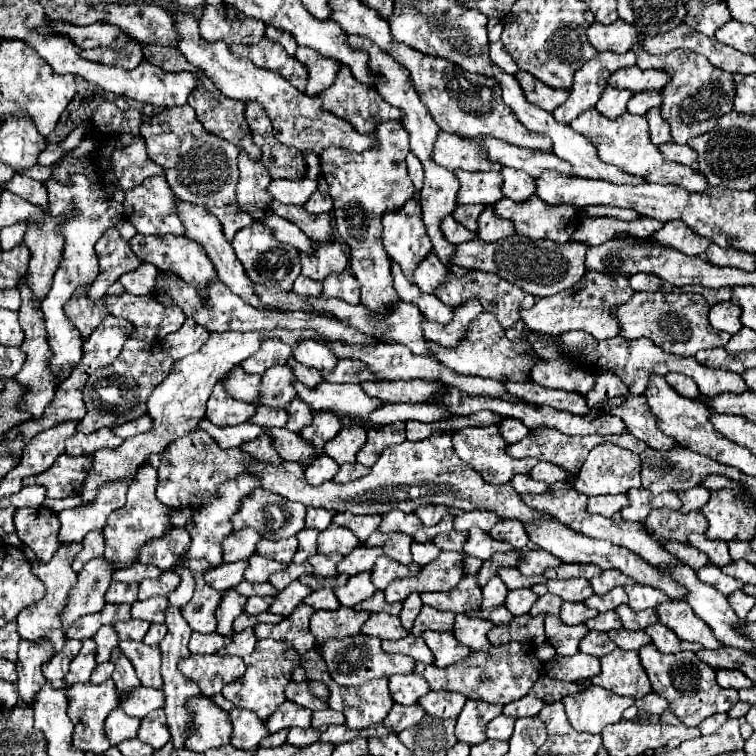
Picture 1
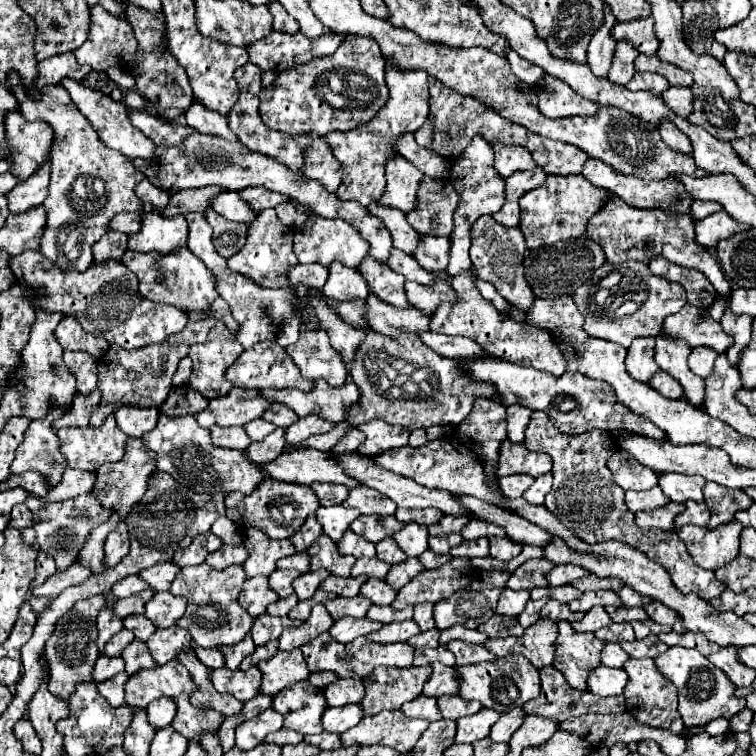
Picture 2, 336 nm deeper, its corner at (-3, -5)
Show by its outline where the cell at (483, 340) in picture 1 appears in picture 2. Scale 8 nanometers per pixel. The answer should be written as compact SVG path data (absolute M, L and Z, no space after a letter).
M375 294L365 298L365 320L381 334L401 334L401 330L419 334L419 330L429 330L429 316L421 314L421 310L389 306Z

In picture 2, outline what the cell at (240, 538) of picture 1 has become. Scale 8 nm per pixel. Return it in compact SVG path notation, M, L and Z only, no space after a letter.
M223 544L217 552L209 554L207 564L213 566L215 570L223 570L223 568L227 568L227 566L231 566L231 564L243 564L245 558L247 558L247 554L249 554L249 552L245 550L243 544L241 544L241 546Z

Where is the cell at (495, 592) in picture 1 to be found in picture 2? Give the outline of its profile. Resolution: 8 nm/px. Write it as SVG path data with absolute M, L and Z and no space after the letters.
M503 590L501 598L497 602L497 614L505 616L519 616L529 600L529 592L513 592L513 590Z

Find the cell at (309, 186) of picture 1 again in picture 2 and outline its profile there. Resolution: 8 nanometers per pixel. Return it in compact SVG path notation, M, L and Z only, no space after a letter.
M261 186L257 188L249 188L249 190L241 190L239 192L241 200L245 200L253 212L263 212L265 208L275 208L277 204L281 202L287 202L289 198L285 198L285 194L277 194L277 192L271 192L271 190L265 190Z

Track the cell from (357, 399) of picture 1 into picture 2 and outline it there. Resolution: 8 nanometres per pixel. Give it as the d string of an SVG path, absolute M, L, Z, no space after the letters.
M273 340L257 342L257 346L253 346L251 350L243 350L243 354L237 358L237 362L233 362L233 366L229 366L229 370L225 370L225 378L237 388L251 388L251 390L263 390L263 388L309 390L309 386L313 384L313 382L301 378L295 362L289 358L289 354L285 354L285 348L281 348Z

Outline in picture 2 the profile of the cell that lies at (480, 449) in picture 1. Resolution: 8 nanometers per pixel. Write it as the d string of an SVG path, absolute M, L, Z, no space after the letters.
M505 440L499 450L499 470L497 478L509 474L529 474L533 478L551 472L553 460L543 452L531 452L525 444L513 444Z

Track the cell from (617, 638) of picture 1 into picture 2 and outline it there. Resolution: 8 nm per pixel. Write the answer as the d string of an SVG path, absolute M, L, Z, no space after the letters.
M647 636L643 640L633 640L633 642L619 642L621 648L631 656L631 658L657 658L667 650L663 642L659 642L657 636Z

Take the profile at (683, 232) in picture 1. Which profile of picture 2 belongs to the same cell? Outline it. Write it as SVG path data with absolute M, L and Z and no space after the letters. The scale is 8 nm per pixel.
M721 210L721 212L715 212L697 222L695 238L697 238L697 244L701 244L703 248L715 248L719 244L719 240L725 240L725 238L729 238L737 232L745 232L745 230L749 230L749 226L739 224L725 210Z

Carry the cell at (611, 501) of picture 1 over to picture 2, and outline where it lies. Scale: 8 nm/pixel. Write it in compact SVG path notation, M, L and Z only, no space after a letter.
M659 486L651 488L651 490L645 490L645 492L629 490L625 494L625 504L633 514L643 512L643 510L655 510L657 506L665 506L667 502L669 502L669 498L665 498L665 494L661 492Z

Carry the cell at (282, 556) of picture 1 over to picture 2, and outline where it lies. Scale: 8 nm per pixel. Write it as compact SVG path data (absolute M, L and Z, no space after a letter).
M309 514L309 518L305 520L305 526L301 526L301 530L297 530L297 534L293 534L291 542L293 542L293 546L295 546L297 552L303 552L303 550L307 550L321 534L323 534L321 524L317 522L315 514Z

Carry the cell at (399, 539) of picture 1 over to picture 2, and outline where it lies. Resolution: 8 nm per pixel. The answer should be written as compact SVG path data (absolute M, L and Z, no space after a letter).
M383 538L381 542L377 542L377 558L389 564L399 564L405 562L405 552L397 546L393 538Z

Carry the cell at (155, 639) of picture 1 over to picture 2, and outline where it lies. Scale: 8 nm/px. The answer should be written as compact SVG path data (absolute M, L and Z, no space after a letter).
M179 626L171 628L157 628L153 636L147 640L147 646L151 650L153 660L161 666L173 660L179 652L191 650L193 648L193 638L189 632L185 632Z

